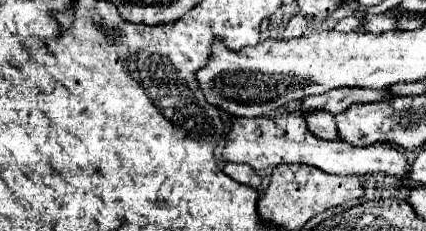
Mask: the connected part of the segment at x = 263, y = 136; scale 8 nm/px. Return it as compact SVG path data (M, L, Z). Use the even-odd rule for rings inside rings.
M299 111L283 113L273 119L267 119L267 117L235 119L233 127L227 135L225 161L247 163L255 171L269 169L269 167L273 169L281 163L287 163L287 165L305 163L305 165L321 169L329 175L365 175L365 173L375 173L375 171L383 171L387 175L405 175L409 169L405 151L395 145L375 143L369 147L355 147L345 141L325 141L325 139L315 137L313 133L309 133L307 123Z

